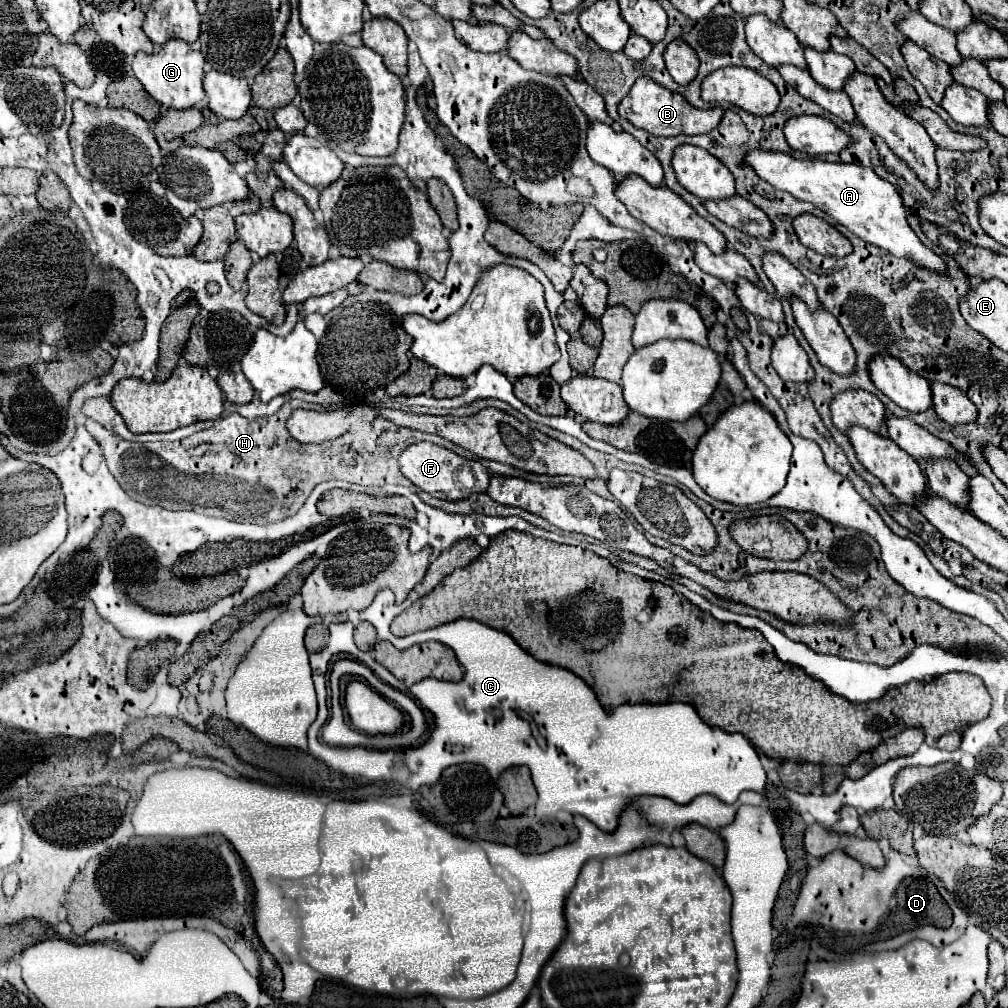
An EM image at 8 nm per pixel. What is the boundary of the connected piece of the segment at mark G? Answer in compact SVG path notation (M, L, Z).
M168 40L168 44L164 44L164 48L160 48L154 54L138 52L132 62L134 76L140 80L144 90L162 108L172 108L172 110L188 110L204 100L206 94L202 88L202 78L204 78L202 68L204 68L204 56L198 50L194 50L190 44L184 44L182 40Z

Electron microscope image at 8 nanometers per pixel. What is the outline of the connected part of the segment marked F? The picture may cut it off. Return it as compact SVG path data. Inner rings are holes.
M432 442L412 444L410 448L406 448L406 452L402 452L402 456L400 456L400 468L402 468L402 474L414 486L418 486L420 490L428 492L434 498L442 498L442 500L450 500L450 502L464 500L464 498L470 498L472 494L486 492L490 478L492 478L492 474L480 462L462 458Z

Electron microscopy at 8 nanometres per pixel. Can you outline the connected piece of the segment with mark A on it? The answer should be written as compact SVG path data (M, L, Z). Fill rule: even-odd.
M750 150L746 152L744 162L774 188L790 192L794 198L818 206L864 242L876 244L894 256L904 256L920 266L926 266L928 270L944 272L944 260L926 248L910 228L898 190L890 182L882 180L872 168L864 168L860 164L834 164L824 160L794 158L774 150Z

